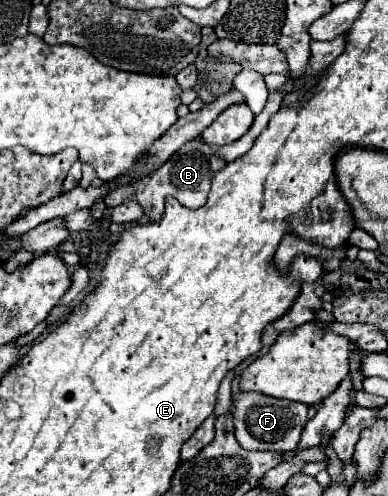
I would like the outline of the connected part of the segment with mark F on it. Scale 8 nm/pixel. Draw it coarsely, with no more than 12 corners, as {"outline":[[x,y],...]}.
{"outline":[[248,393],[234,401],[244,449],[294,451],[308,405]]}

